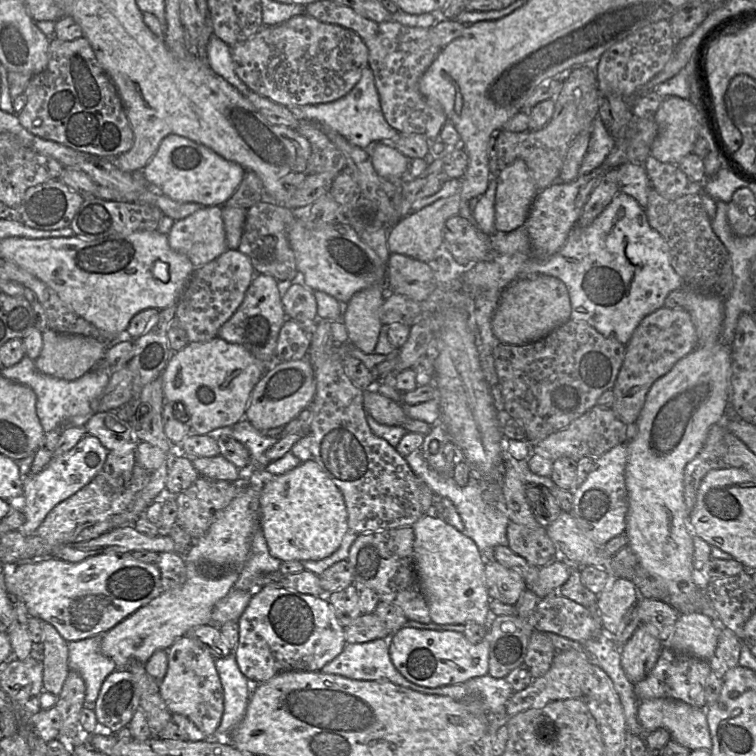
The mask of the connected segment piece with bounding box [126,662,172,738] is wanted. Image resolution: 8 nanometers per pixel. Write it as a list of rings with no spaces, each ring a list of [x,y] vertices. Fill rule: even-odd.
[[[130,662],[126,669],[135,677],[140,696],[140,708],[146,715],[152,737],[158,737],[165,726],[172,720],[161,697],[159,685],[148,674],[146,666],[140,662]]]

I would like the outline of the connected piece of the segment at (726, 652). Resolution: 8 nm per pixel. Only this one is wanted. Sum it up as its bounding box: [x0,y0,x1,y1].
[709,629,741,676]

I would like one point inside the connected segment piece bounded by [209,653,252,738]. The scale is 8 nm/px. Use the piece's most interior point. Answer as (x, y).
(237, 688)

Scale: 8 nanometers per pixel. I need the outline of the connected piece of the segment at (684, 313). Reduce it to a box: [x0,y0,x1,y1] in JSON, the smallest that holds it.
[612,307,698,426]

